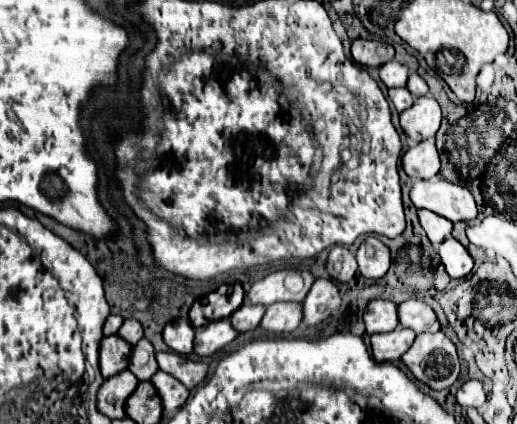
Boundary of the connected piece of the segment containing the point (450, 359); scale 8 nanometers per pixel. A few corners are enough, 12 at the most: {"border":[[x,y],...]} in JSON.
{"border":[[443,331],[419,333],[401,359],[415,379],[447,389],[459,377]]}

